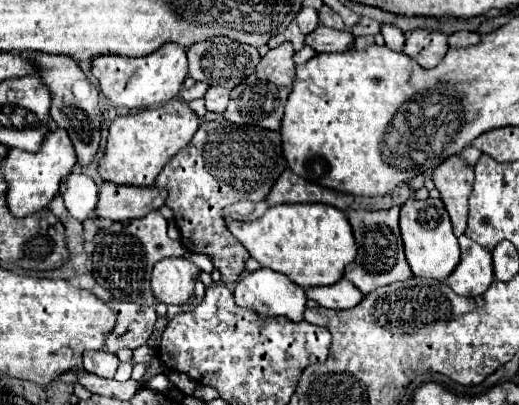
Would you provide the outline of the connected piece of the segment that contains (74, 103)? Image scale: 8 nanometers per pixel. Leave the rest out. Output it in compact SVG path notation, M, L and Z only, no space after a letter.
M35 54L33 64L37 66L37 74L41 82L49 88L51 92L51 118L55 120L57 126L65 128L67 134L73 140L75 152L77 152L77 162L79 166L89 164L99 148L99 130L101 130L101 114L97 108L99 92L97 88L87 80L87 76L81 72L77 62L69 56L55 56L55 54Z

